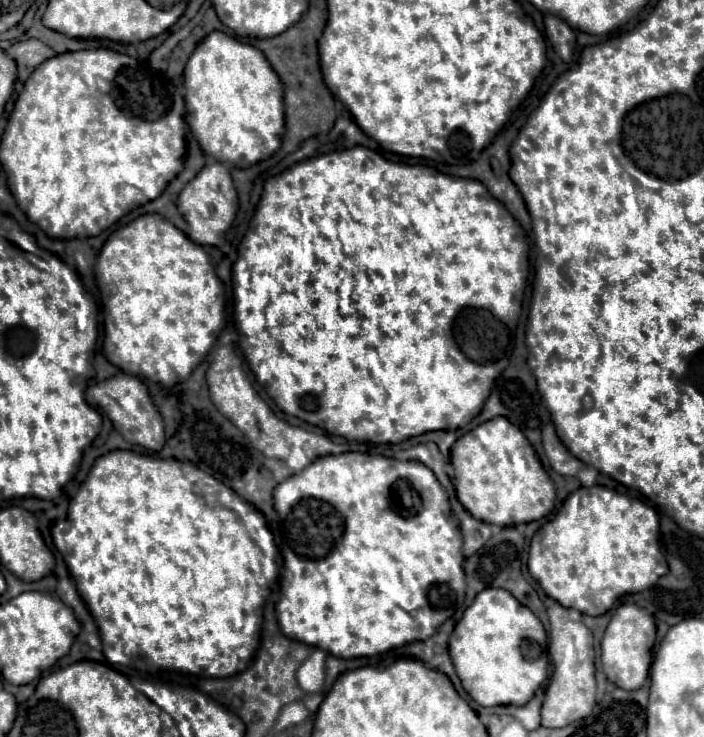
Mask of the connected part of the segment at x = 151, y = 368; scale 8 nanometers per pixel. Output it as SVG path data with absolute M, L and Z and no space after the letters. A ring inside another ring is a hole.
M158 213L145 214L114 231L98 257L96 283L104 305L104 355L124 373L172 387L206 357L224 325L224 287L200 245Z

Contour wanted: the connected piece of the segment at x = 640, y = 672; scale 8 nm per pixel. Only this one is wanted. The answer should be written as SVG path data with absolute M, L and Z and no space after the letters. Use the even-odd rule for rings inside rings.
M622 603L614 611L604 639L602 639L602 665L606 677L622 689L640 689L648 679L652 663L652 647L656 639L656 625L652 615L634 603Z

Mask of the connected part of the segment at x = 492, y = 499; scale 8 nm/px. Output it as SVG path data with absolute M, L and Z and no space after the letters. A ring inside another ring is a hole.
M506 417L490 419L462 435L454 443L450 457L456 471L456 495L472 517L508 527L542 519L554 509L556 489L552 479L542 469L528 439Z

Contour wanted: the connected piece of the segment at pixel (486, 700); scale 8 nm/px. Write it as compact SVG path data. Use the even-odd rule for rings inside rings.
M490 587L476 595L454 627L448 649L464 689L482 707L524 705L548 673L546 631L540 619L506 589Z

